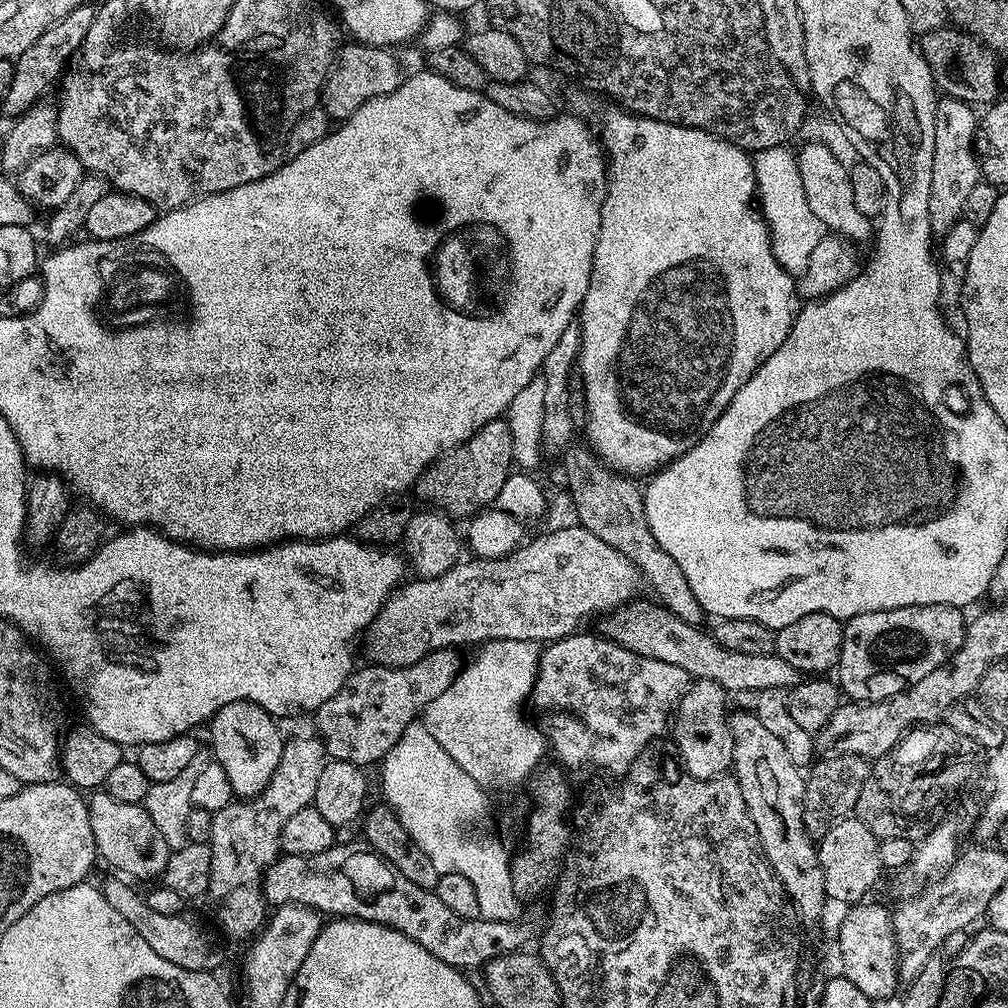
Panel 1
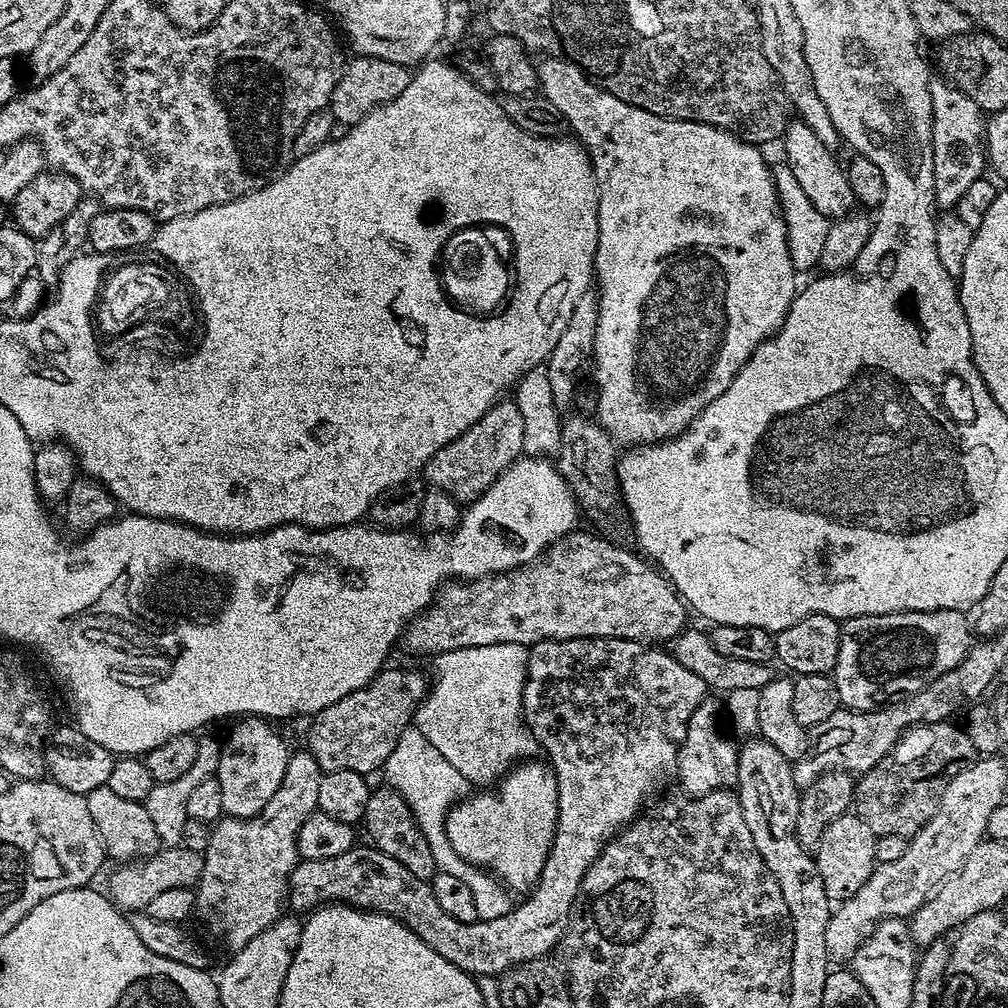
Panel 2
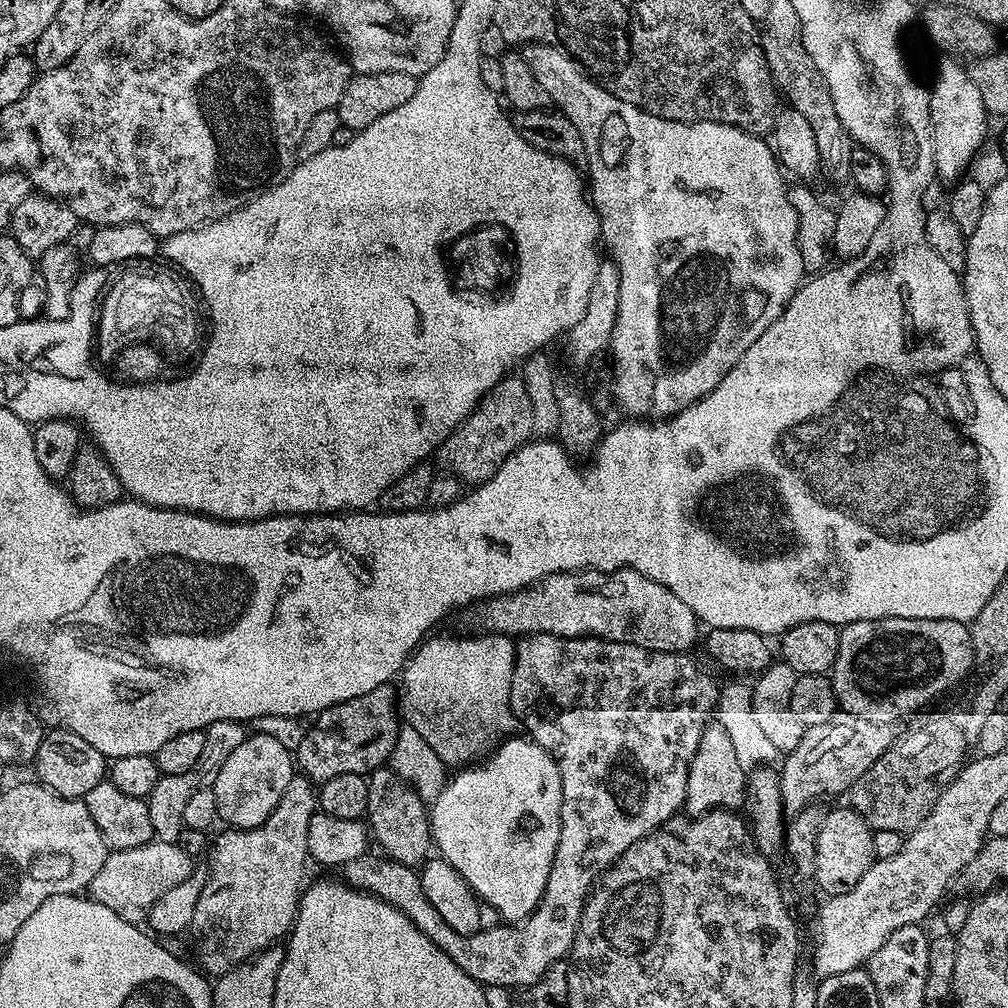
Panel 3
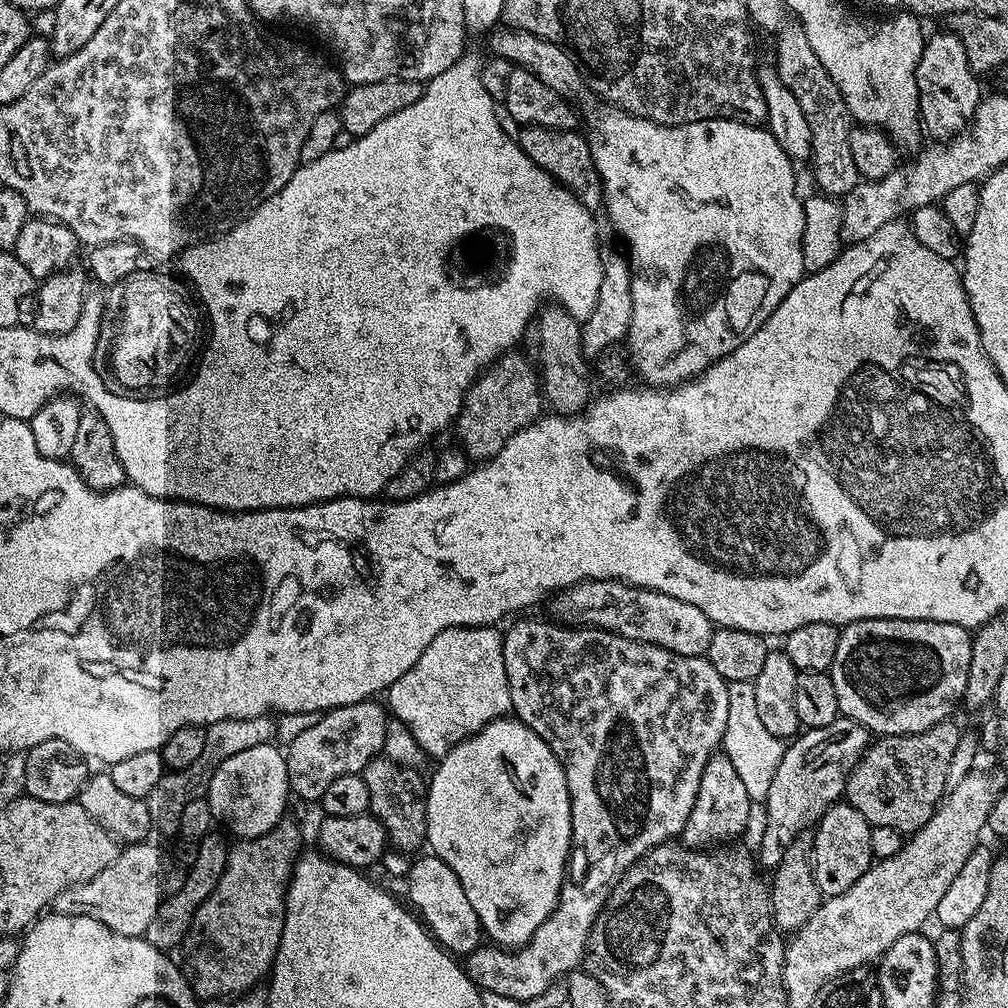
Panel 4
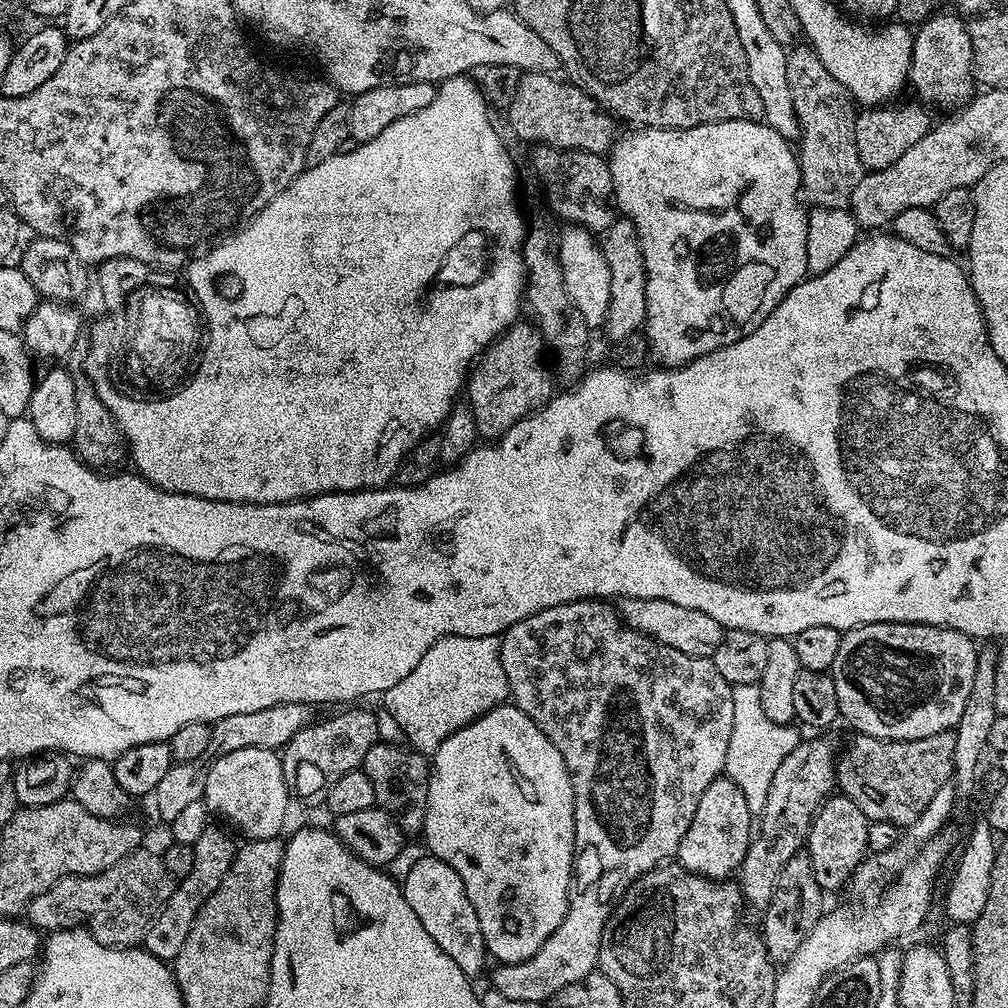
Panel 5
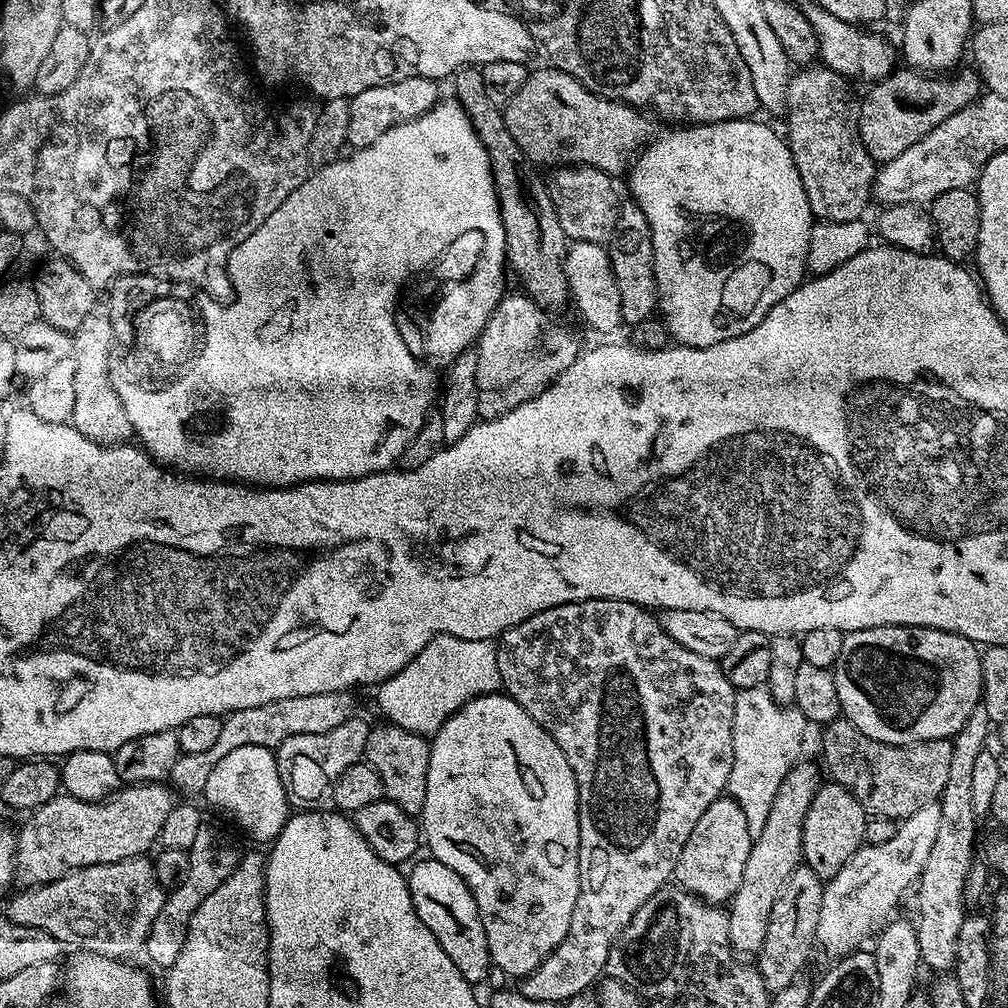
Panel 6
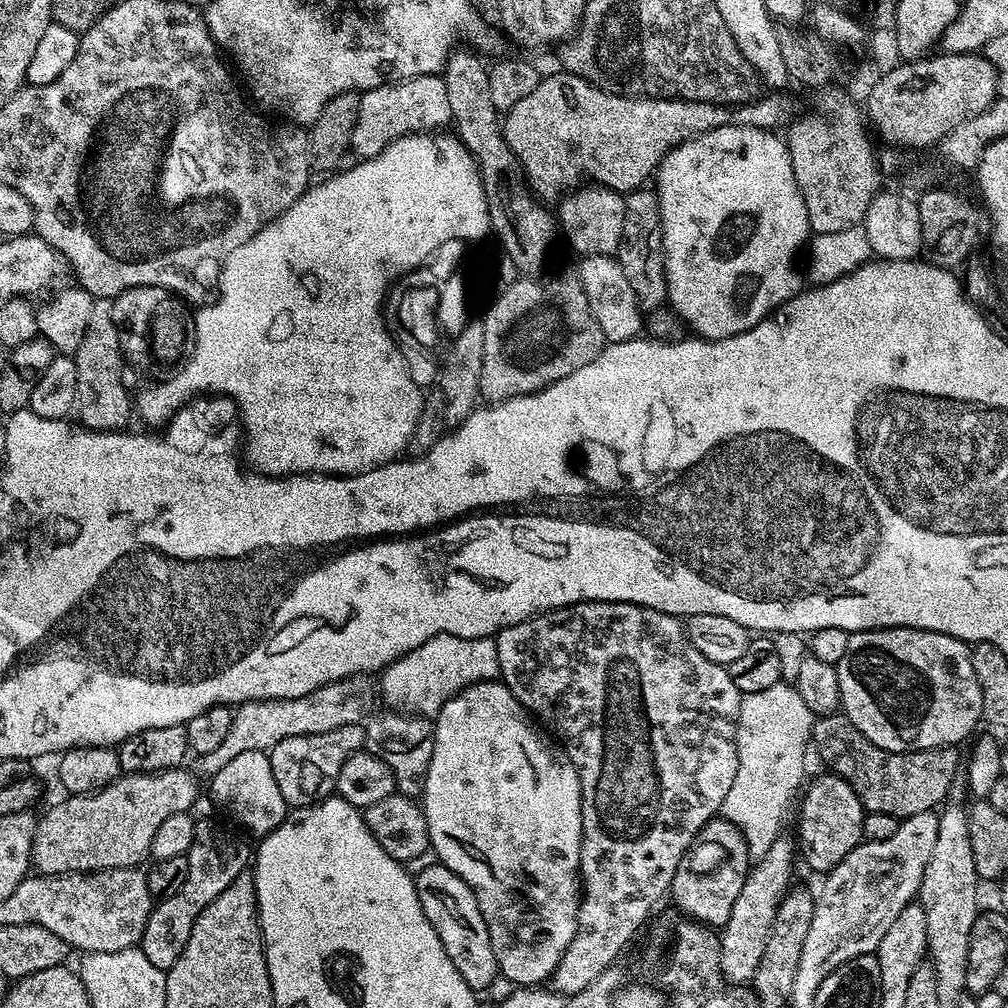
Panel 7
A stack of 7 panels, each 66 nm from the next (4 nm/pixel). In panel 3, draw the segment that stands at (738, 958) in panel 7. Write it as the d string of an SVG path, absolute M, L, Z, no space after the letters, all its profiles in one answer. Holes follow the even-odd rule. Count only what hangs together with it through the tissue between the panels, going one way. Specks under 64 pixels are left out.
M845 711L818 726L804 728L798 746L783 757L784 765L778 768L785 813L798 813L809 804L823 801L823 796L847 793L854 781L862 778L862 774L866 774L866 770L870 770L897 740L896 730L893 725L875 724Z

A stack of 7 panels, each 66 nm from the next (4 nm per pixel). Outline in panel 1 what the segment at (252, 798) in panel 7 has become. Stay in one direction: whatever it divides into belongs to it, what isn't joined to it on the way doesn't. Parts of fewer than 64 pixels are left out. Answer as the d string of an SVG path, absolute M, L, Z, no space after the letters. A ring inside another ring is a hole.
M248 700L227 703L209 721L213 757L226 771L232 793L239 799L252 799L264 790L281 761L286 740L276 724L275 717Z

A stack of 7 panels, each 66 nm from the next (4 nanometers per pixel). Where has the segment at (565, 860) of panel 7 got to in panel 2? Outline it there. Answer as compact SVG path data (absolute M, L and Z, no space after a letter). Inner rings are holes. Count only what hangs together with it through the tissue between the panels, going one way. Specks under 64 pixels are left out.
M536 762L517 764L491 790L477 791L477 796L459 801L444 823L446 838L461 858L490 870L501 884L519 894L527 893L543 876L558 818L556 773L547 763L532 763Z

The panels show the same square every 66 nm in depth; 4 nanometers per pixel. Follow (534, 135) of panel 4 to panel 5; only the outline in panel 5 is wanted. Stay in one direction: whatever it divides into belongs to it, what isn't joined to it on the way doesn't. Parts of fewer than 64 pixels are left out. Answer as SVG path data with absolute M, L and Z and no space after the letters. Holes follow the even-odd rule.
M536 146L531 151L532 168L544 183L549 206L568 220L569 225L587 228L593 234L603 234L618 216L607 159L595 152L579 152L573 148Z

